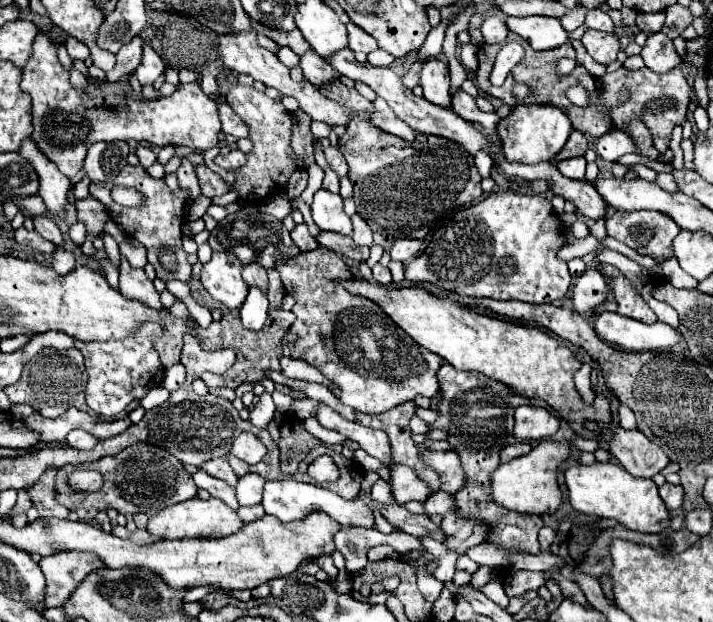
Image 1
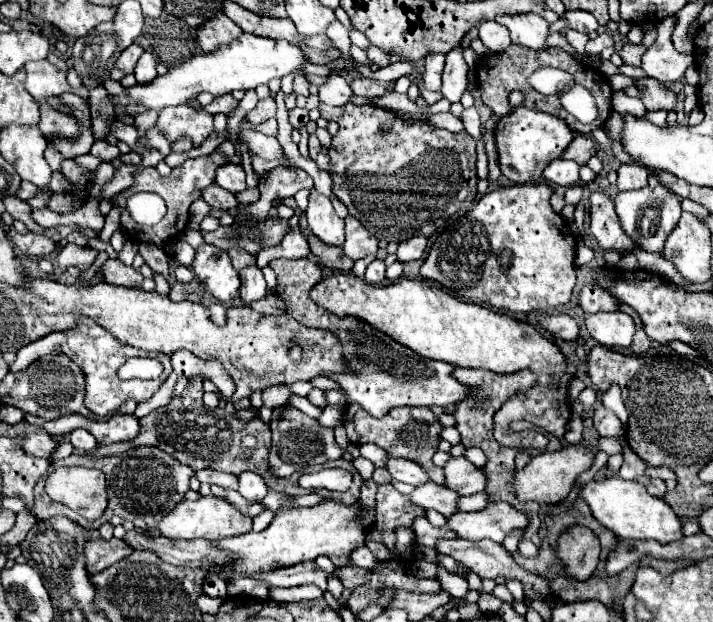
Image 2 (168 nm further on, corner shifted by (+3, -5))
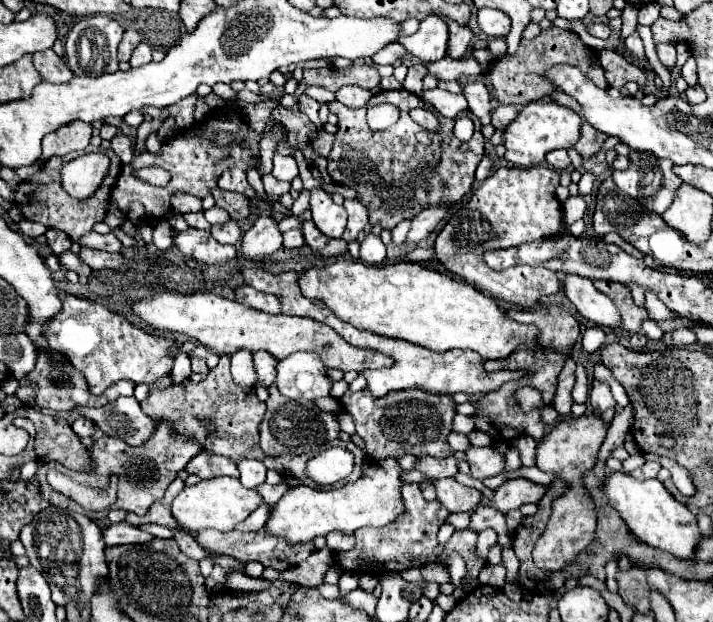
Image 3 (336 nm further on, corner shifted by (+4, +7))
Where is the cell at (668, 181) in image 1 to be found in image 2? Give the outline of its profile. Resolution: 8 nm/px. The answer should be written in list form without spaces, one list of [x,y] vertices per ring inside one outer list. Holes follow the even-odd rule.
[[[622,164],[618,168],[618,190],[634,190],[648,184],[648,172],[638,164]]]

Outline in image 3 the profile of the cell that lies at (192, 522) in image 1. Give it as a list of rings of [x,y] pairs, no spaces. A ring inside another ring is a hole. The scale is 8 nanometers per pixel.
[[[219,476],[219,478],[211,478],[211,480],[201,480],[195,486],[183,488],[179,492],[179,496],[173,500],[173,516],[183,528],[189,528],[189,530],[213,528],[219,532],[229,532],[261,504],[263,504],[263,498],[257,490],[249,490],[249,488],[241,486],[241,482],[237,478]]]

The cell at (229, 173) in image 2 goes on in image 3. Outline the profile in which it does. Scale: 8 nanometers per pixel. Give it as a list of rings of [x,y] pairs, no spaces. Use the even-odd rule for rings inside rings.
[[[231,168],[231,170],[225,170],[223,176],[219,178],[217,186],[221,190],[229,190],[229,192],[239,192],[239,194],[245,194],[247,198],[255,198],[255,190],[249,186],[247,182],[247,176],[243,170],[237,170],[237,168]]]

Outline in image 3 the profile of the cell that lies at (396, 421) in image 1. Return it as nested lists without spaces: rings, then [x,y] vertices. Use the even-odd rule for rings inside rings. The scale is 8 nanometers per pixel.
[[[421,388],[389,392],[387,396],[375,398],[369,390],[345,392],[341,398],[343,408],[353,414],[357,434],[365,440],[365,452],[371,460],[383,460],[387,456],[401,458],[405,454],[413,456],[453,456],[453,450],[445,442],[451,434],[451,424],[455,418],[455,402],[451,396],[435,396],[423,392]]]

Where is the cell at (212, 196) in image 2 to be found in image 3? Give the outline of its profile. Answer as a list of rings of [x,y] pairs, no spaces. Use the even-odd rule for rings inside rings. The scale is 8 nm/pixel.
[[[215,188],[213,190],[213,198],[215,198],[215,204],[225,208],[229,212],[229,216],[235,218],[235,220],[245,220],[251,214],[251,202],[243,194],[225,192],[225,190]]]

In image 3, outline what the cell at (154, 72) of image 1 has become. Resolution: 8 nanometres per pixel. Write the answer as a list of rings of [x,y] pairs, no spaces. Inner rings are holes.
[[[139,44],[139,46],[135,48],[135,52],[131,54],[129,64],[131,64],[131,66],[143,66],[143,64],[147,64],[147,62],[151,62],[151,46],[149,46],[149,44]]]

